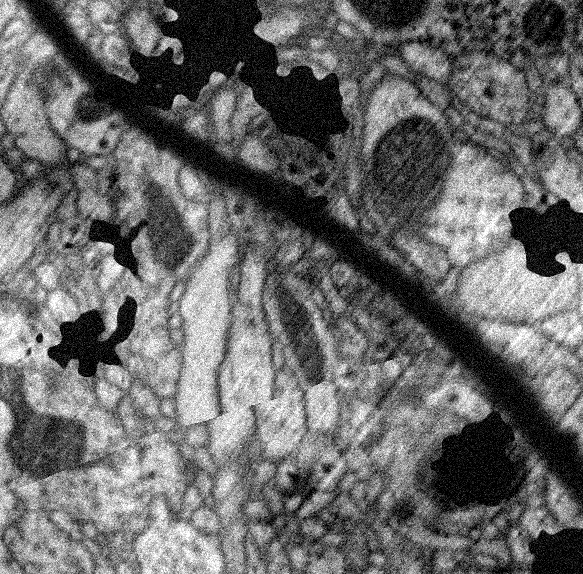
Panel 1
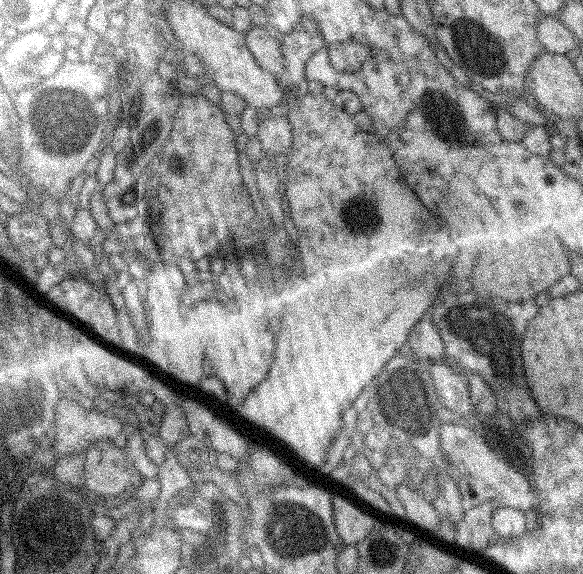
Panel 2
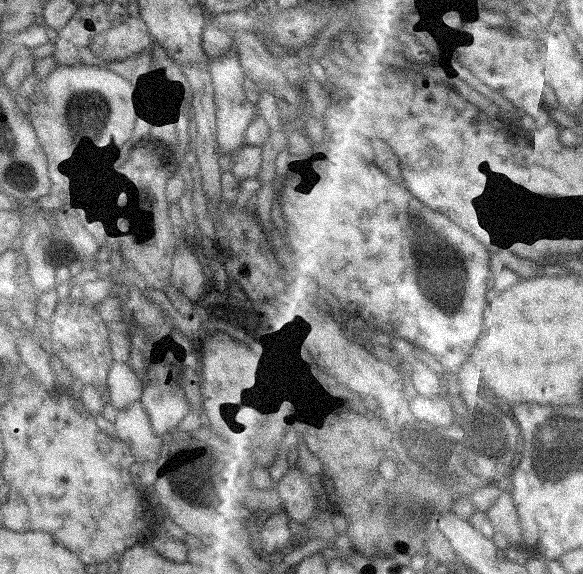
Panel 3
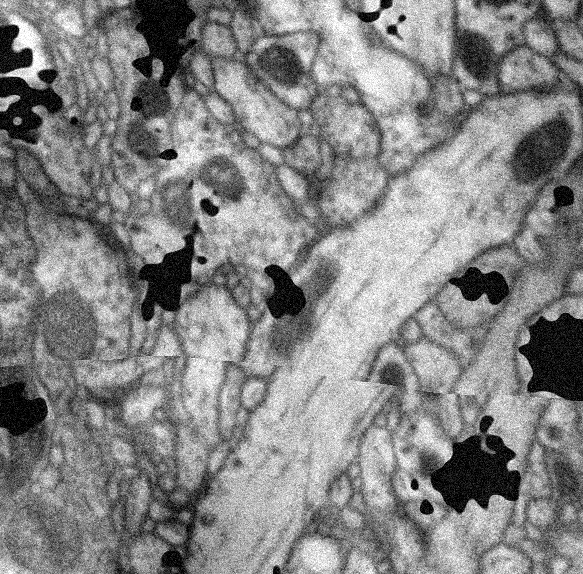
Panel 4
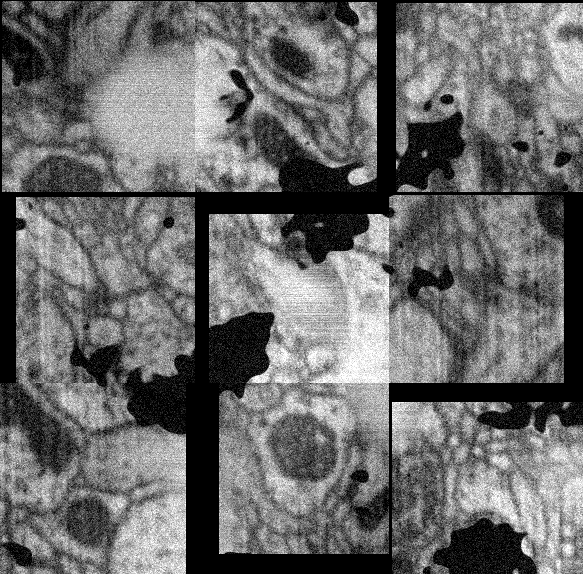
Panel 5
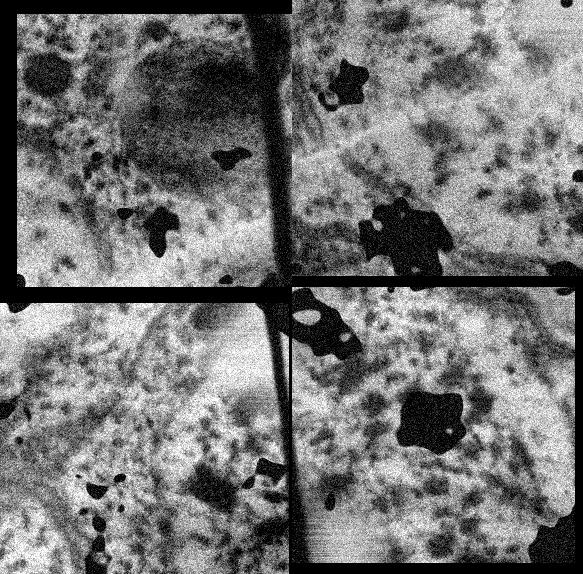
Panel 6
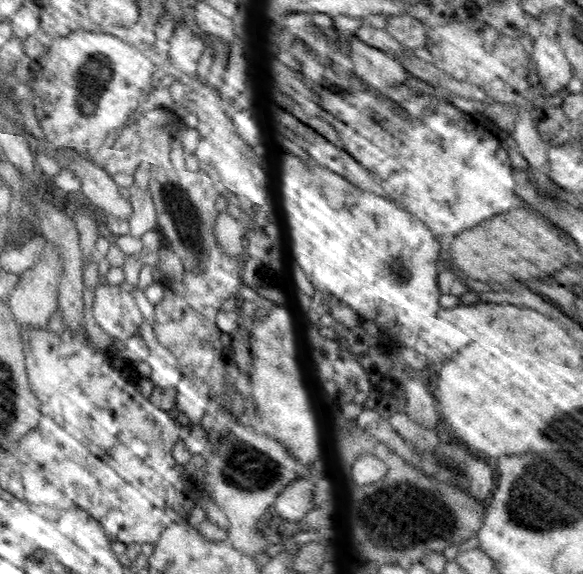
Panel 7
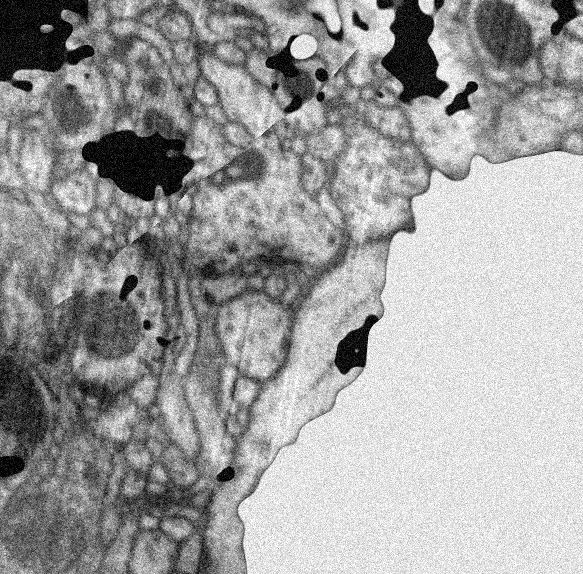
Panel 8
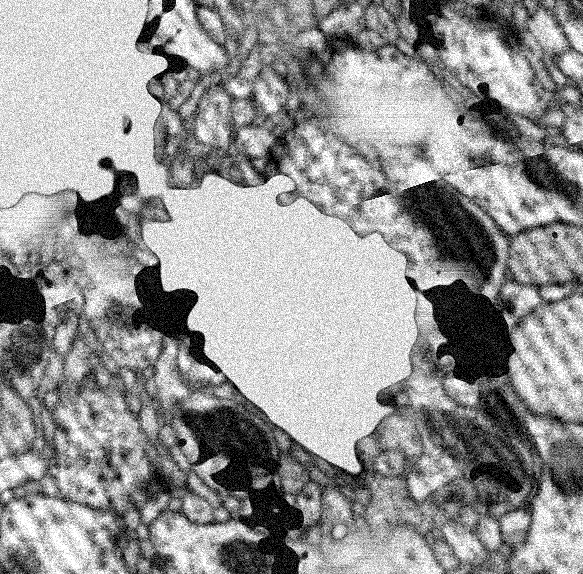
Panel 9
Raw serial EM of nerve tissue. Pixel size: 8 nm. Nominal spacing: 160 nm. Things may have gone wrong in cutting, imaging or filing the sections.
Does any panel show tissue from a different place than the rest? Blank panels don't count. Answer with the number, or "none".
6

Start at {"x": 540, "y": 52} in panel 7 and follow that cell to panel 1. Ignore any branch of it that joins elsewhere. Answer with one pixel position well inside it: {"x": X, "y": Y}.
{"x": 562, "y": 114}

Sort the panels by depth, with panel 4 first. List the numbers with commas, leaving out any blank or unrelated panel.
4, 8, 2, 5, 9, 3, 7, 1

